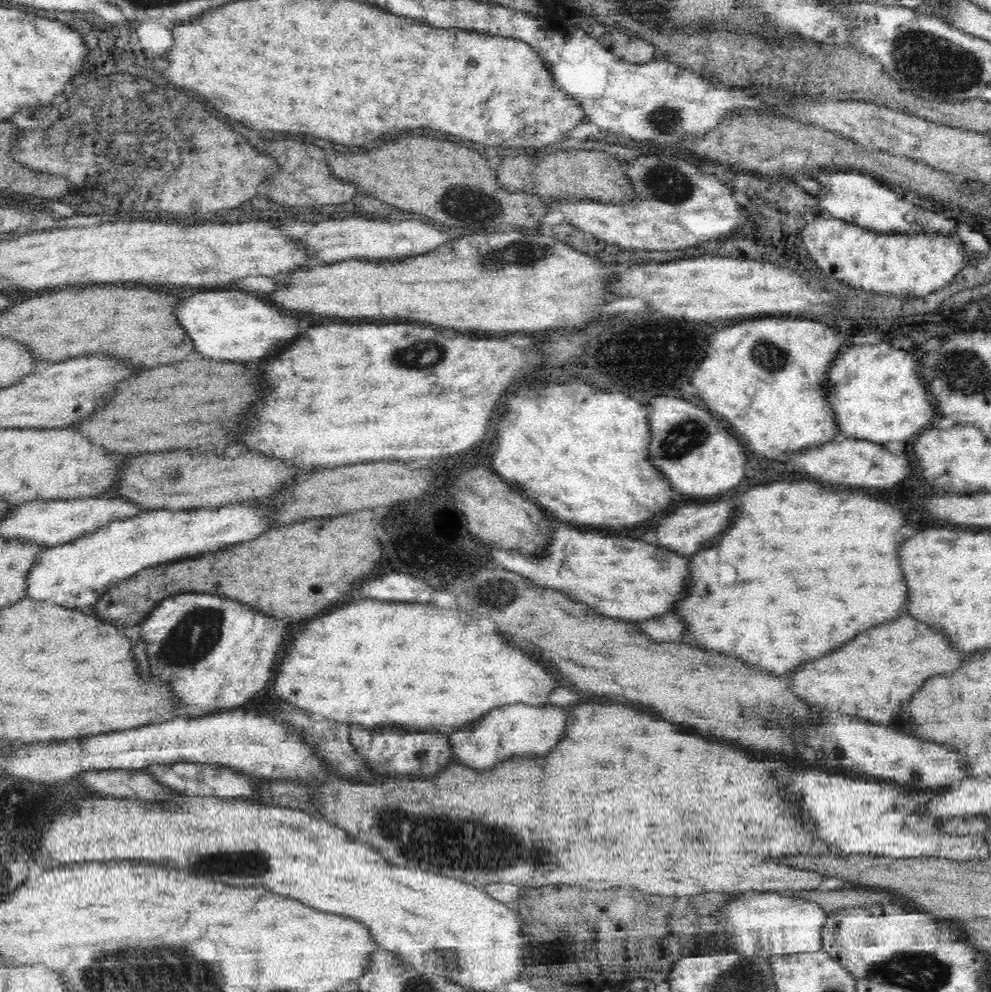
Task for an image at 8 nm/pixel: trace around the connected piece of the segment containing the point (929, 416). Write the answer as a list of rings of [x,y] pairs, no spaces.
[[[854,344],[844,348],[828,372],[827,384],[842,438],[872,440],[894,454],[902,454],[906,440],[935,428],[936,420],[942,416],[938,416],[938,406],[934,404],[918,366],[918,352],[888,348],[888,344]]]

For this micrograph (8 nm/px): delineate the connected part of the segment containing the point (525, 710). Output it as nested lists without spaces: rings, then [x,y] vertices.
[[[512,704],[508,708],[492,710],[484,720],[476,722],[472,730],[460,730],[452,734],[452,748],[456,758],[472,768],[492,768],[508,758],[522,756],[548,756],[556,744],[566,736],[568,728],[568,710],[548,706],[548,708],[532,708],[524,704]]]

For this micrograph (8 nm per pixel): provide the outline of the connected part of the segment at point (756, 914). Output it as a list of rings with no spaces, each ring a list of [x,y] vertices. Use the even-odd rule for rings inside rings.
[[[758,894],[744,896],[724,908],[720,934],[726,936],[728,950],[746,956],[774,957],[780,955],[800,955],[803,952],[824,950],[824,926],[828,914],[814,902],[804,902],[792,896],[780,894]]]

